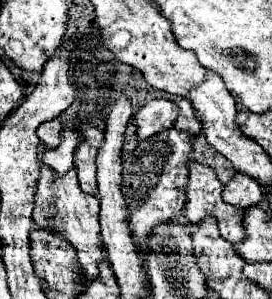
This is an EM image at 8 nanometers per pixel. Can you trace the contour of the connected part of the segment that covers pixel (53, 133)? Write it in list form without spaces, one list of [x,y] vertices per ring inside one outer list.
[[[52,119],[52,121],[42,123],[42,125],[38,127],[36,133],[38,133],[42,145],[54,149],[54,147],[58,147],[58,143],[60,143],[60,131],[62,131],[62,123],[60,123],[60,119],[56,119],[56,121]]]

